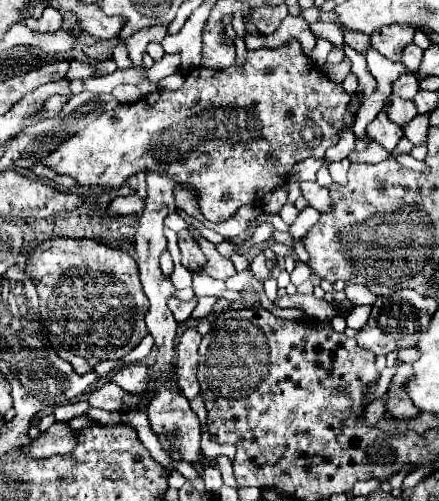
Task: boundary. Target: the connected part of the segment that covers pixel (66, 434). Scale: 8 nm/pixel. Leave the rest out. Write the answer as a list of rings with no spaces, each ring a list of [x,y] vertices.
[[[54,422],[46,432],[34,438],[32,448],[22,454],[32,456],[32,458],[68,454],[68,450],[76,448],[76,442],[78,442],[78,430],[72,430],[70,426],[66,426],[66,422]]]

